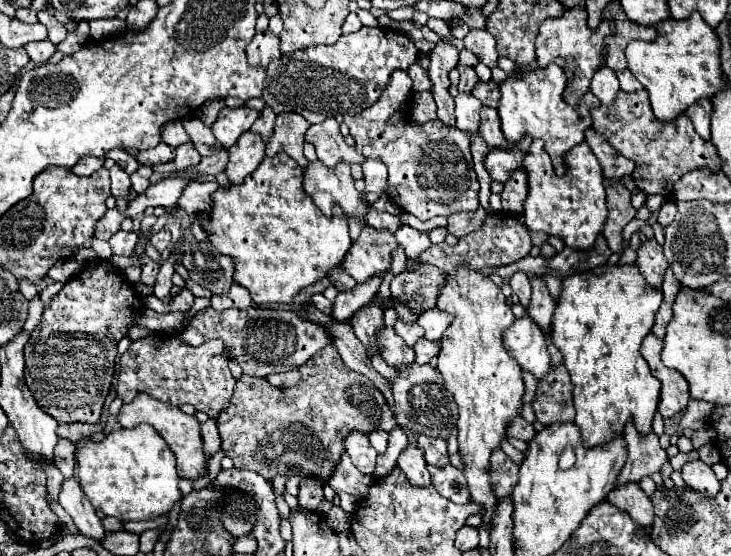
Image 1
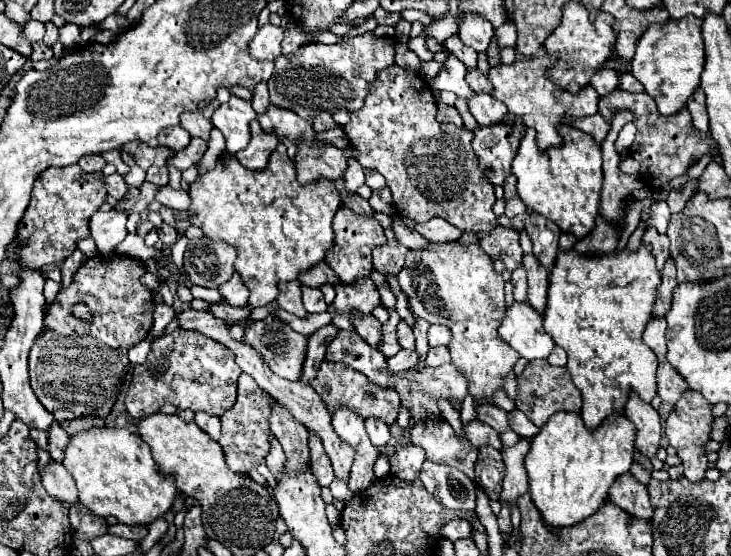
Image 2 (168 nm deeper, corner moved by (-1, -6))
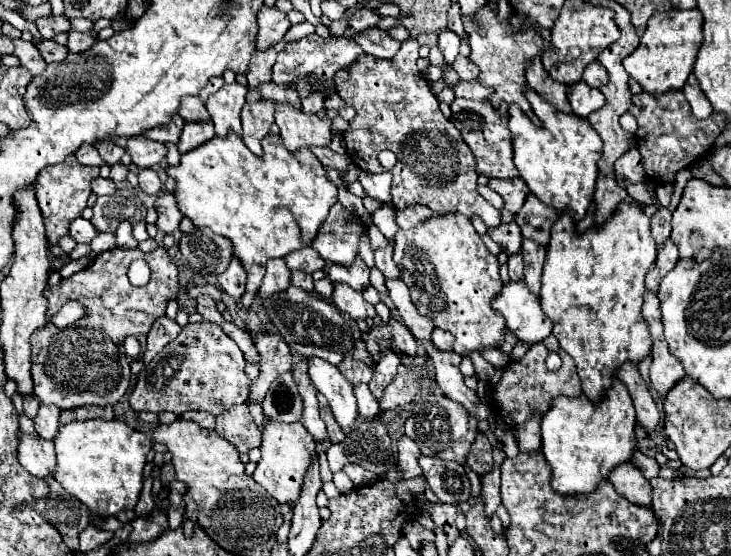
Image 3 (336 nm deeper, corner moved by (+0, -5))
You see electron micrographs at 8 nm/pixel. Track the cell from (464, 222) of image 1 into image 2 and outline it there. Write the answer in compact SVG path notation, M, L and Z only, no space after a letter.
M432 218L428 222L416 224L414 228L430 242L448 242L448 240L458 240L462 236L462 232L456 226L448 224L444 218Z

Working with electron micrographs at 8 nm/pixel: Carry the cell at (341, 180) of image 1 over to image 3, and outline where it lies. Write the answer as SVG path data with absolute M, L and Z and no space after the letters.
M279 107L275 111L275 123L281 129L285 147L295 153L301 147L329 147L331 143L331 119L305 115L295 107Z

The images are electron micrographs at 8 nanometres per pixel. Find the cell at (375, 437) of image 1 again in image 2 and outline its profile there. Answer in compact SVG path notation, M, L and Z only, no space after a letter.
M366 418L364 426L366 426L366 432L368 432L368 436L370 436L374 446L378 446L378 448L386 446L386 442L390 440L390 430L388 430L388 424L384 424L384 420Z

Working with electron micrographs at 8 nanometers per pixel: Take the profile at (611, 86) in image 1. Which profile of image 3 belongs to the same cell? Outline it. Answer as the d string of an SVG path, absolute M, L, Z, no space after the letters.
M593 61L593 63L587 65L587 69L583 73L583 81L589 83L591 87L599 89L599 87L603 87L609 81L609 73L607 73L607 69L599 61Z

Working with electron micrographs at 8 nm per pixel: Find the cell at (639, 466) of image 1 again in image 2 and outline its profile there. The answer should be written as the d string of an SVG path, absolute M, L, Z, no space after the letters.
M636 392L628 398L624 414L634 422L636 426L636 448L652 458L658 450L660 436L662 436L662 424L658 412L650 404L642 404L640 396Z

